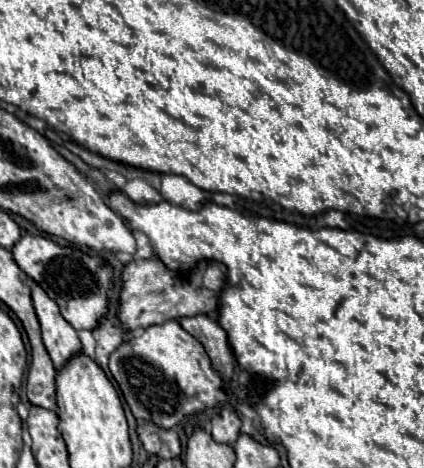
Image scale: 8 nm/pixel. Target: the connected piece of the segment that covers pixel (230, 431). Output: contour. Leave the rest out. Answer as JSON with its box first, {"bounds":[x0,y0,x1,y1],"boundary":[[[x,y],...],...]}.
{"bounds":[211,408,241,444],"boundary":[[[221,408],[219,414],[211,418],[211,436],[219,444],[235,444],[239,438],[241,420],[233,408]]]}

